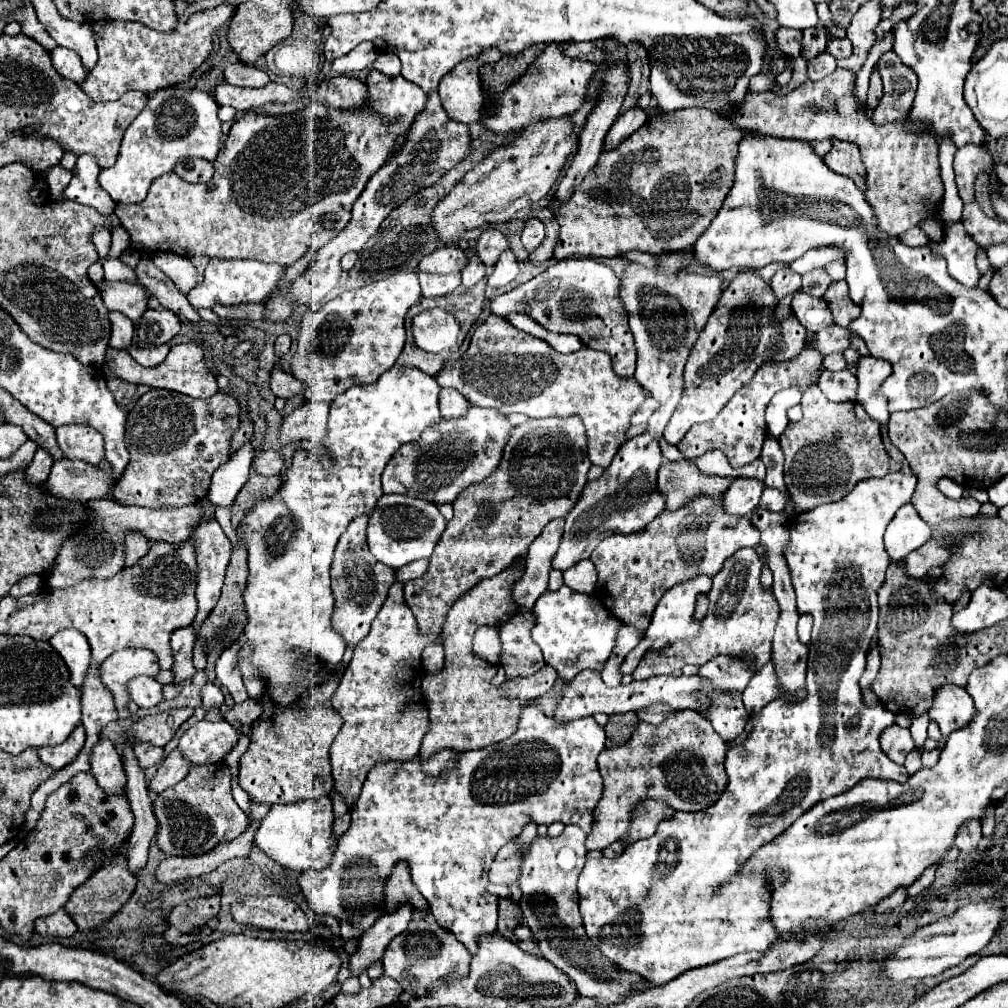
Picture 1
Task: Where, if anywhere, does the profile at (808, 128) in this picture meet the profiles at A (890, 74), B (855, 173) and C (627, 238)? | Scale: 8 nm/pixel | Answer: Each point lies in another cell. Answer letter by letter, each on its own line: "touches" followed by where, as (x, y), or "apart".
A: touches (885, 122)
B: touches (860, 156)
C: touches (735, 124)

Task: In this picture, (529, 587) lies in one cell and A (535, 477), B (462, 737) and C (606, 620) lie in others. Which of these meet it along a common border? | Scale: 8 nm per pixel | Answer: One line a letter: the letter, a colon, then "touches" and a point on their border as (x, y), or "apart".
A: touches (540, 533)
B: touches (515, 582)
C: touches (538, 598)

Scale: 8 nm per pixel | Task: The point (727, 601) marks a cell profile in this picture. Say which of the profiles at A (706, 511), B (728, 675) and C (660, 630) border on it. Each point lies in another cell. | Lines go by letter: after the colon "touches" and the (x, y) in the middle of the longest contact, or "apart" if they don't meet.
A: touches (731, 556)
B: touches (730, 657)
C: touches (678, 641)

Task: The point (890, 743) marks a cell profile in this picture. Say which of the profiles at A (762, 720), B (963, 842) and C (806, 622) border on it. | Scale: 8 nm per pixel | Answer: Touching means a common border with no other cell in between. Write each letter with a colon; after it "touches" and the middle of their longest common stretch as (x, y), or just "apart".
A: touches (884, 751)
B: apart
C: apart

